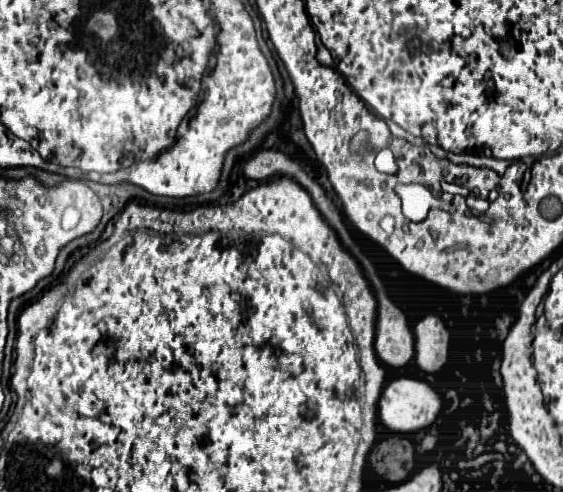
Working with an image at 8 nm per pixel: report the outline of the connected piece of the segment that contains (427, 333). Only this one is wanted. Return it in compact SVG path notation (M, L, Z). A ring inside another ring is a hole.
M425 315L415 325L415 365L437 373L449 357L449 331L437 315Z

